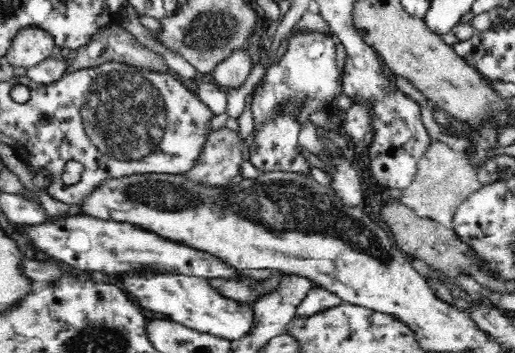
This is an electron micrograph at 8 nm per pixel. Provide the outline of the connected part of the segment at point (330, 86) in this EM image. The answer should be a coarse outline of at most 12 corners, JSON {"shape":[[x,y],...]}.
{"shape":[[294,26],[251,102],[261,173],[309,173],[299,126],[339,86],[336,36]]}

